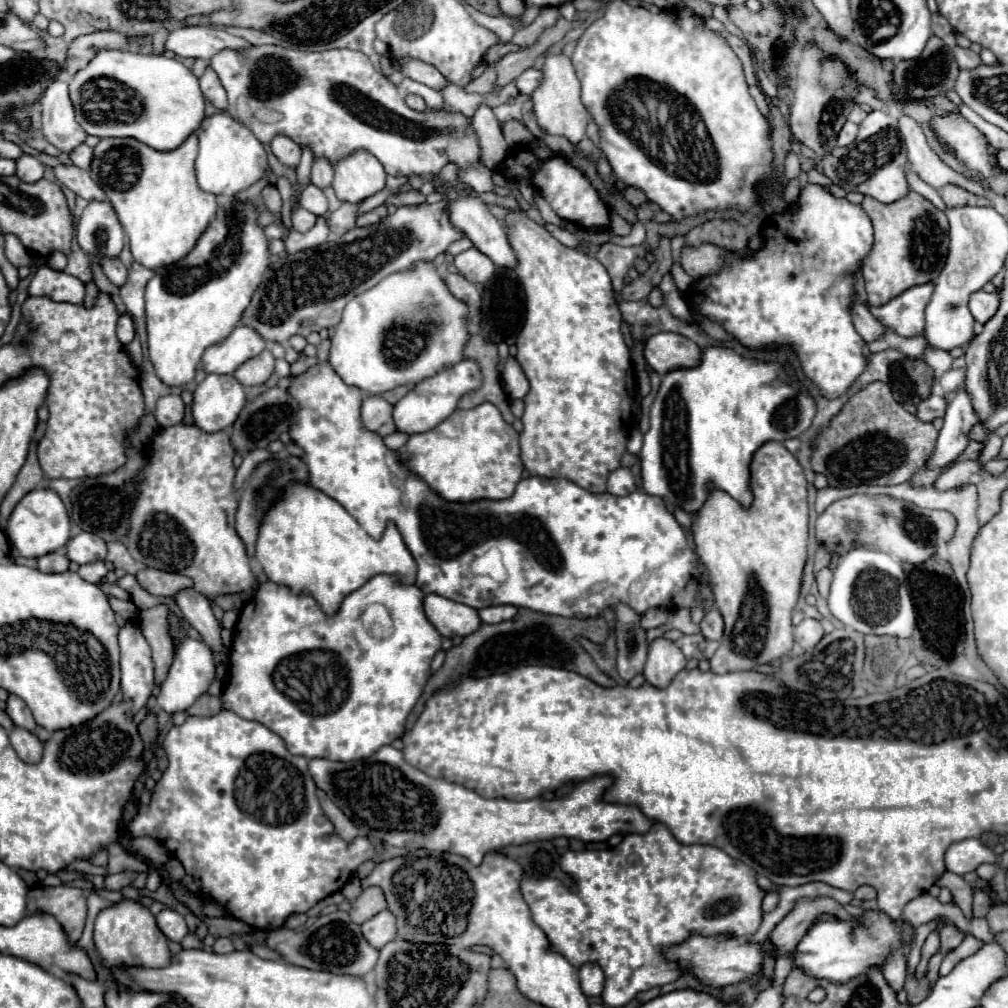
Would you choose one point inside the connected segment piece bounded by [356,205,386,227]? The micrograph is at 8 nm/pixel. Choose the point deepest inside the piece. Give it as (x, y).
(375, 215)

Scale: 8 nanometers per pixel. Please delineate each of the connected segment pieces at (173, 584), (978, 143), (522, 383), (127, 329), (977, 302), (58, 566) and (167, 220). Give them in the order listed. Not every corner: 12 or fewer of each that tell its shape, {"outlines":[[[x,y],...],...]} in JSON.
{"outlines":[[[138,571],[136,581],[150,595],[174,599],[192,587],[190,577]],[[962,115],[932,121],[956,159],[984,177],[996,175],[986,137]],[[508,355],[502,387],[510,399],[524,399],[528,379],[520,363]],[[128,313],[120,315],[116,333],[122,345],[134,339],[134,323]],[[978,291],[970,297],[970,311],[986,323],[1000,305],[998,293]],[[62,551],[38,559],[42,573],[64,573],[70,561]],[[196,135],[102,139],[92,179],[134,259],[184,259],[216,217]]]}

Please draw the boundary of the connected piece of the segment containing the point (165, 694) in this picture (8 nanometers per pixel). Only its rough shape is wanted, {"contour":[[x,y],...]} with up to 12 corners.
{"contour":[[198,639],[176,649],[160,707],[186,711],[214,681],[214,655]]}

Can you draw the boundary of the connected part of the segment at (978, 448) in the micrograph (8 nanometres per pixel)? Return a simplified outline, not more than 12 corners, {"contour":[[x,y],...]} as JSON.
{"contour":[[970,441],[954,463],[978,459],[984,449],[982,443]]}

